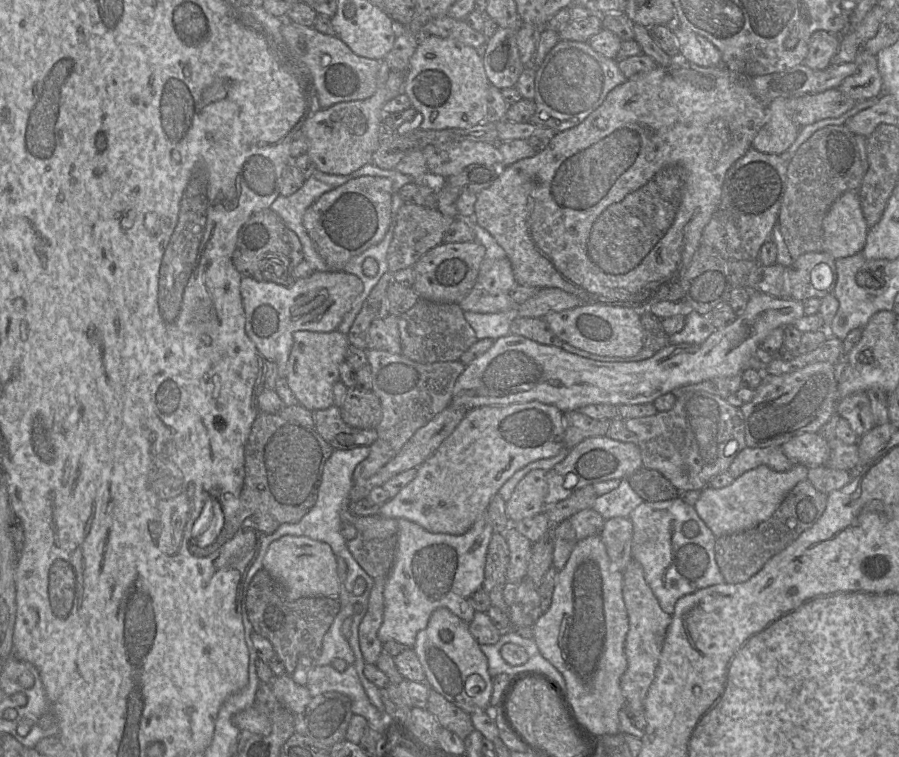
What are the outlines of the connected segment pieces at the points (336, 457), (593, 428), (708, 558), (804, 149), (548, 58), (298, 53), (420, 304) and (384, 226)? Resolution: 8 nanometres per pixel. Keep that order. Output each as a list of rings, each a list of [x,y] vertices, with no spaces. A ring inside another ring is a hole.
[[[357,447],[348,450],[334,449],[330,458],[326,461],[322,473],[322,482],[320,486],[320,490],[318,493],[317,500],[314,506],[308,511],[308,513],[303,516],[303,518],[296,524],[282,524],[278,527],[278,529],[269,535],[263,535],[261,538],[261,545],[259,550],[259,555],[256,561],[249,568],[246,579],[245,579],[245,587],[247,587],[254,575],[263,569],[263,559],[265,554],[269,548],[269,545],[285,536],[285,535],[294,535],[294,536],[307,536],[313,540],[317,540],[320,542],[327,543],[333,550],[336,557],[340,557],[345,560],[347,564],[347,574],[342,586],[345,589],[348,589],[351,582],[354,582],[358,578],[363,578],[367,583],[366,590],[371,590],[374,579],[369,576],[361,566],[354,560],[353,556],[349,552],[347,548],[347,540],[343,538],[340,534],[339,529],[340,525],[343,523],[341,521],[341,510],[349,505],[349,493],[351,488],[354,485],[353,481],[353,472],[356,466],[365,460],[369,455],[370,449],[369,447]]]
[[[578,410],[564,413],[565,446],[572,449],[590,437],[606,436],[613,419],[593,419]]]
[[[680,498],[659,502],[644,501],[631,512],[629,519],[633,524],[632,559],[642,566],[645,580],[664,612],[672,616],[676,602],[681,597],[725,583],[715,558],[716,536],[699,517],[694,506],[686,504]]]
[[[833,125],[816,131],[796,151],[787,166],[787,185],[778,215],[784,242],[794,260],[806,253],[823,252],[823,221],[834,202],[845,192],[858,192],[864,171],[855,135],[845,125]]]
[[[560,39],[535,69],[534,101],[536,112],[529,123],[539,127],[553,128],[557,132],[573,128],[597,110],[603,104],[609,92],[626,80],[627,78],[619,69],[618,61],[597,53],[589,42]]]
[[[284,20],[281,34],[294,58],[310,72],[321,109],[341,102],[365,100],[377,90],[381,61],[356,55],[338,36]]]
[[[419,299],[413,307],[397,317],[401,354],[418,363],[457,361],[478,341],[475,331],[464,317],[464,310],[458,303],[439,303]]]
[[[361,176],[324,193],[306,209],[303,226],[331,271],[342,271],[351,258],[383,240],[393,220],[392,195],[389,178]]]

